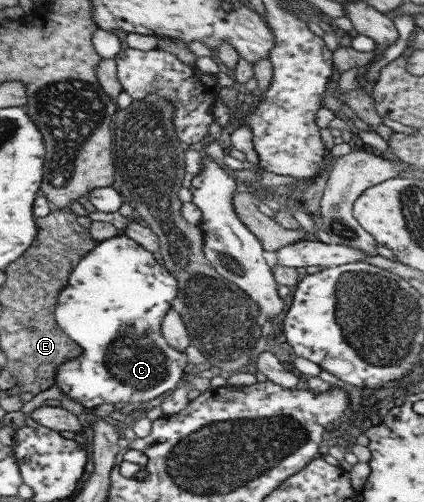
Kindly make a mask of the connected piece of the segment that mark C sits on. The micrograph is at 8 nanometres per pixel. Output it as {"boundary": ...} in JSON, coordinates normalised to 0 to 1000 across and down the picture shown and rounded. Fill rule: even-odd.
{"boundary":[[[290,462],[231,480],[167,538],[156,570],[142,578],[127,606],[134,649],[193,693],[186,709],[149,719],[127,741],[127,765],[144,781],[200,809],[309,801],[333,805],[333,817],[403,781],[427,757],[439,733],[436,703],[401,691],[377,663],[384,629],[417,586],[415,562],[384,530],[366,520],[368,508],[337,496]]]}

